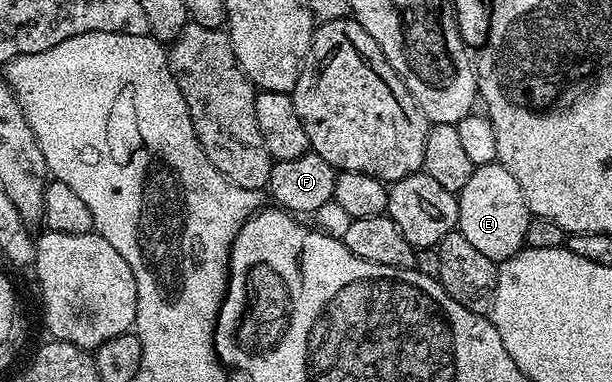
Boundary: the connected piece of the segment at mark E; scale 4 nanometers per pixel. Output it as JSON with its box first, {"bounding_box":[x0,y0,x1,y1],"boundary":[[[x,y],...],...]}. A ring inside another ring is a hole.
{"bounding_box":[457,163,532,263],"boundary":[[[497,163],[477,166],[457,198],[457,232],[462,233],[464,239],[468,239],[472,247],[476,247],[476,251],[501,263],[516,256],[524,248],[532,214],[526,206],[524,191],[520,191],[520,183],[512,179],[505,167]]]}

